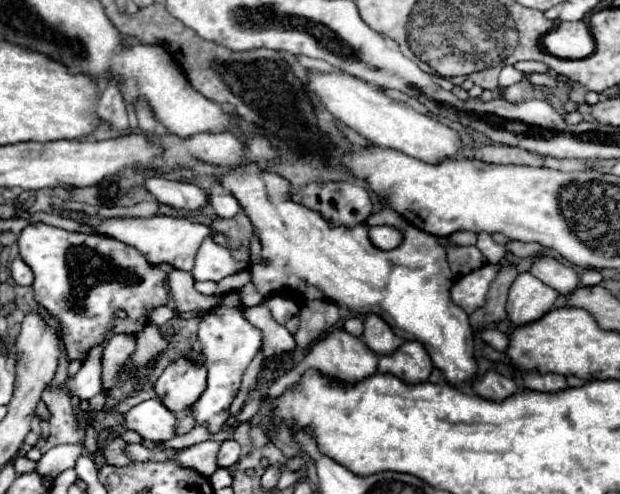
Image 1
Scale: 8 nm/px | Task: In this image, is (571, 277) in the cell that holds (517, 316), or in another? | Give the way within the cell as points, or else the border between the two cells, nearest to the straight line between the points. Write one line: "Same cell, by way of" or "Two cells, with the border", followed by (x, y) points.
Two cells, with the border (529, 272), (532, 273), (534, 277), (537, 277), (537, 280), (543, 281), (546, 285), (549, 285), (550, 287), (556, 289), (556, 291), (559, 294)

